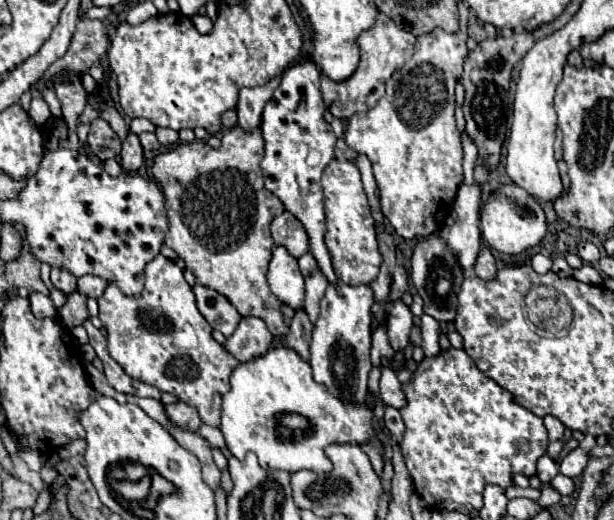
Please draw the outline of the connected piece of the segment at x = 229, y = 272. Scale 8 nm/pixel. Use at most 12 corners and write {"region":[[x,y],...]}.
{"region":[[260,126],[158,154],[174,248],[286,336]]}

